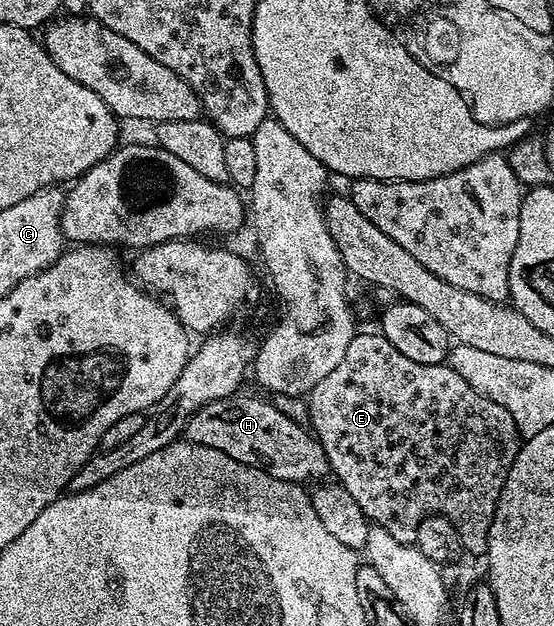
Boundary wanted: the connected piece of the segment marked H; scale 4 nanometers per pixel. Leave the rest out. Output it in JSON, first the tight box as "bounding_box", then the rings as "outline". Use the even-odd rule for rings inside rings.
{"bounding_box":[184,391,331,486],"outline":[[[238,391],[231,397],[215,399],[199,407],[199,411],[195,411],[189,422],[185,424],[184,440],[190,445],[206,445],[215,451],[223,451],[223,455],[231,455],[231,459],[247,467],[264,469],[277,481],[291,481],[295,485],[304,486],[305,481],[317,483],[328,478],[331,473],[329,460],[317,438],[304,424],[288,418],[272,400],[261,397],[248,397],[245,391]]]}

